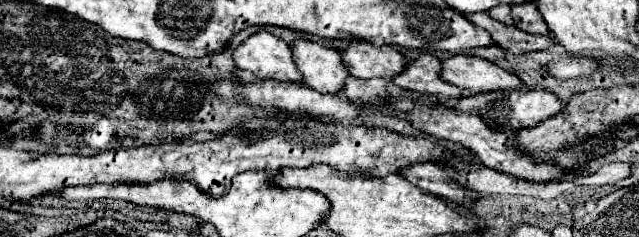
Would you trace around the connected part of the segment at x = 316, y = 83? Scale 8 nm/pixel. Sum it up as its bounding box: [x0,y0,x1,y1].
[291,39,349,93]

